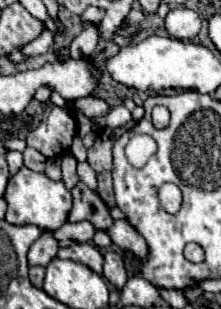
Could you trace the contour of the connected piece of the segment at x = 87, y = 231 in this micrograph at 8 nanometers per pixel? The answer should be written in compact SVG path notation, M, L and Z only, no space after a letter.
M66 221L60 229L52 231L52 235L54 235L54 237L62 237L62 241L64 241L64 239L90 241L90 239L94 237L94 233L96 233L96 229L94 229L94 225L88 223L88 221L80 221L80 223L70 223L70 221Z

